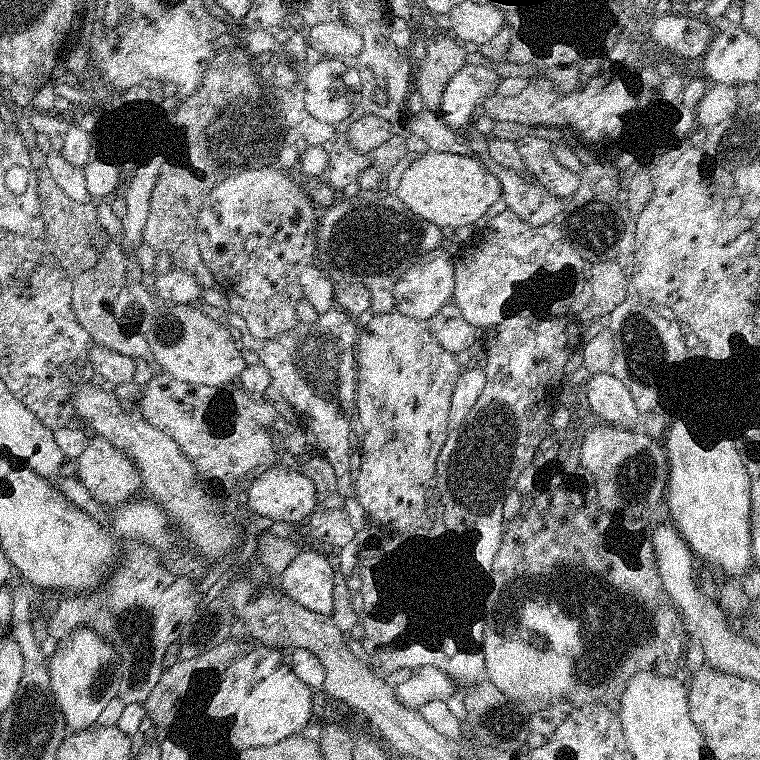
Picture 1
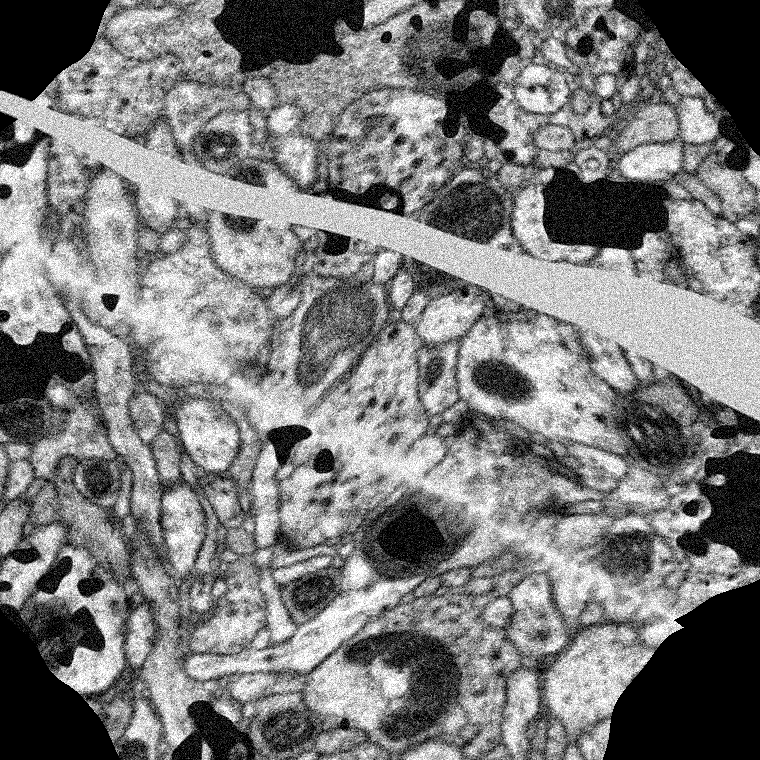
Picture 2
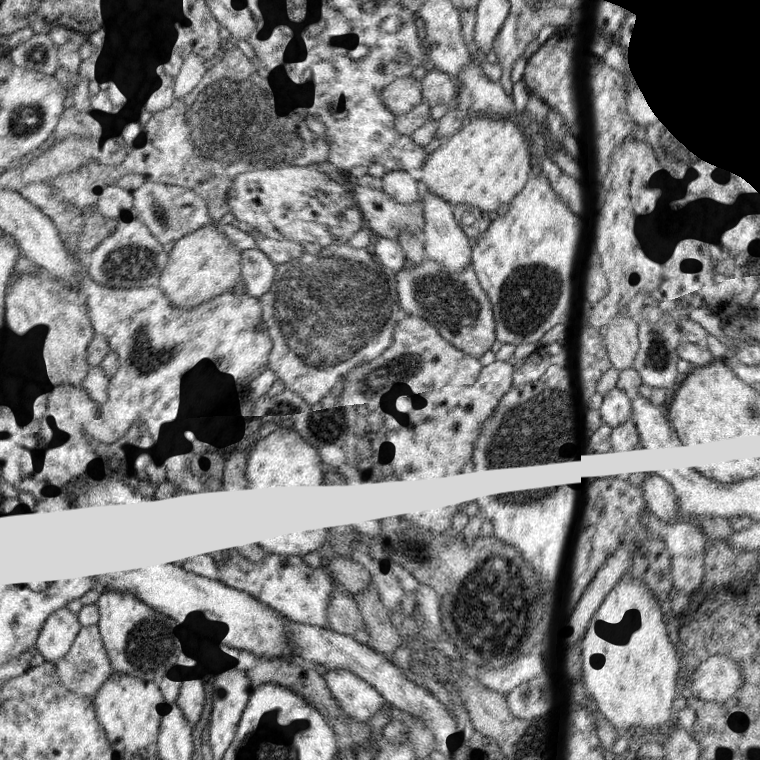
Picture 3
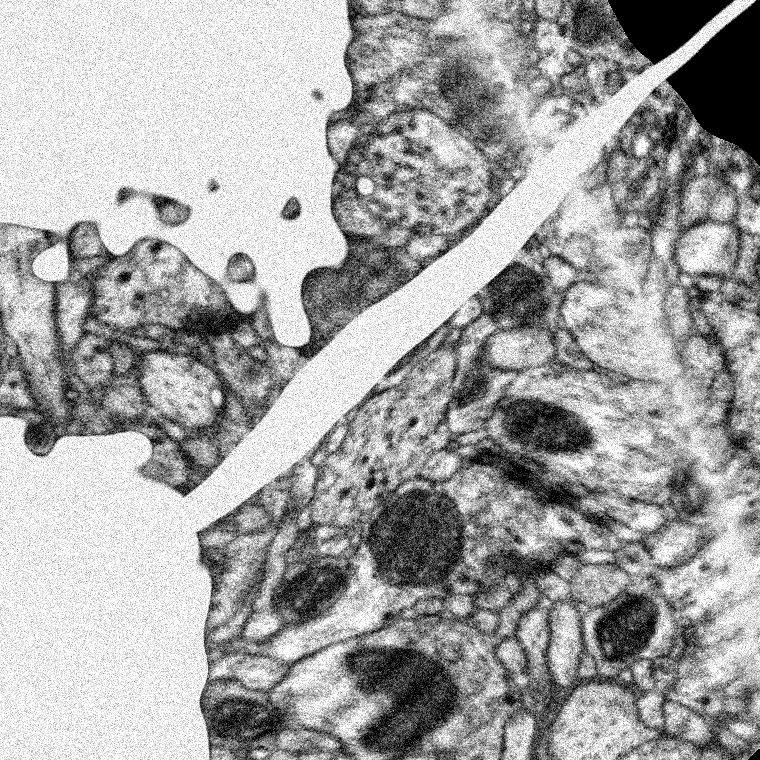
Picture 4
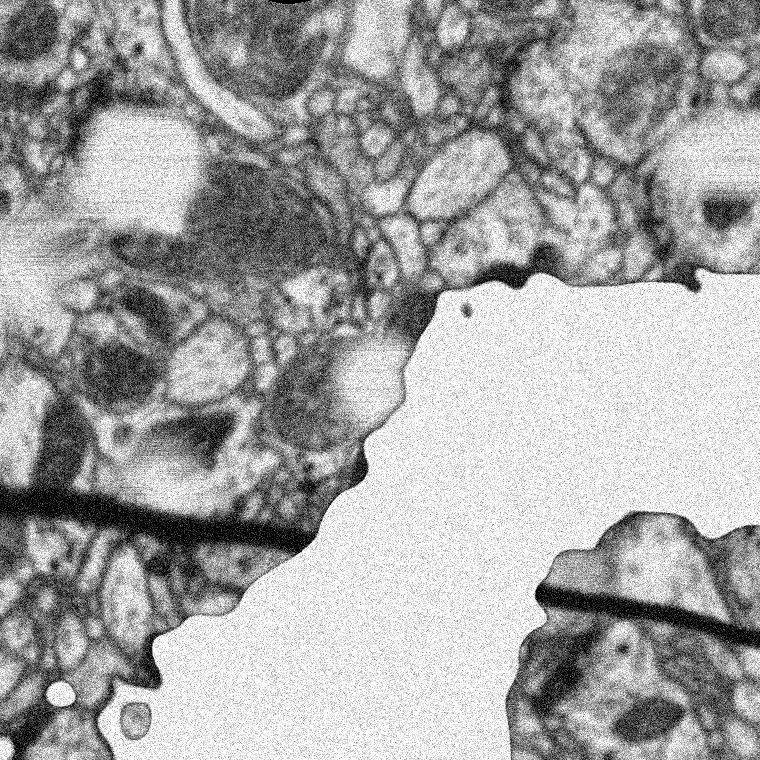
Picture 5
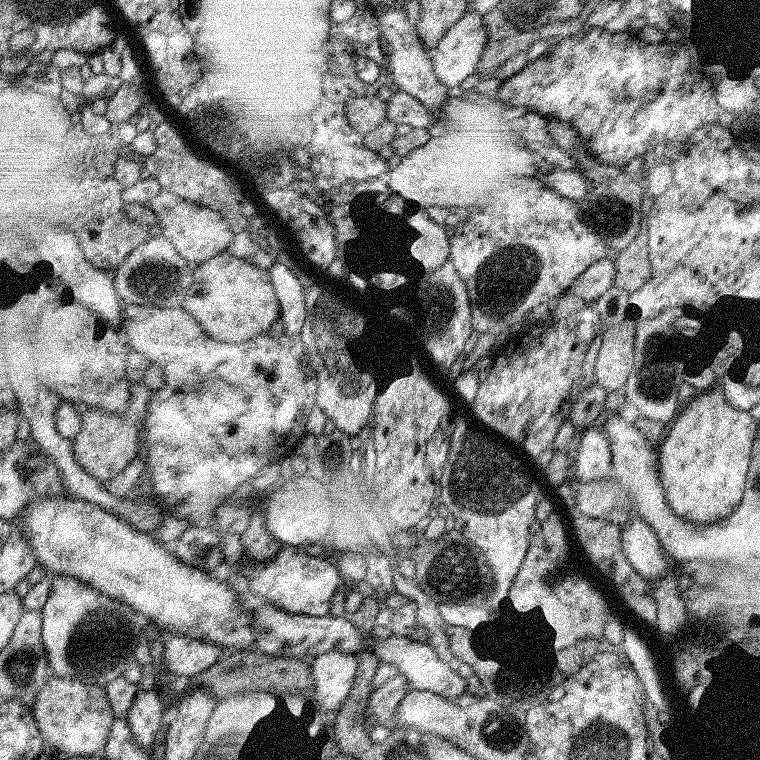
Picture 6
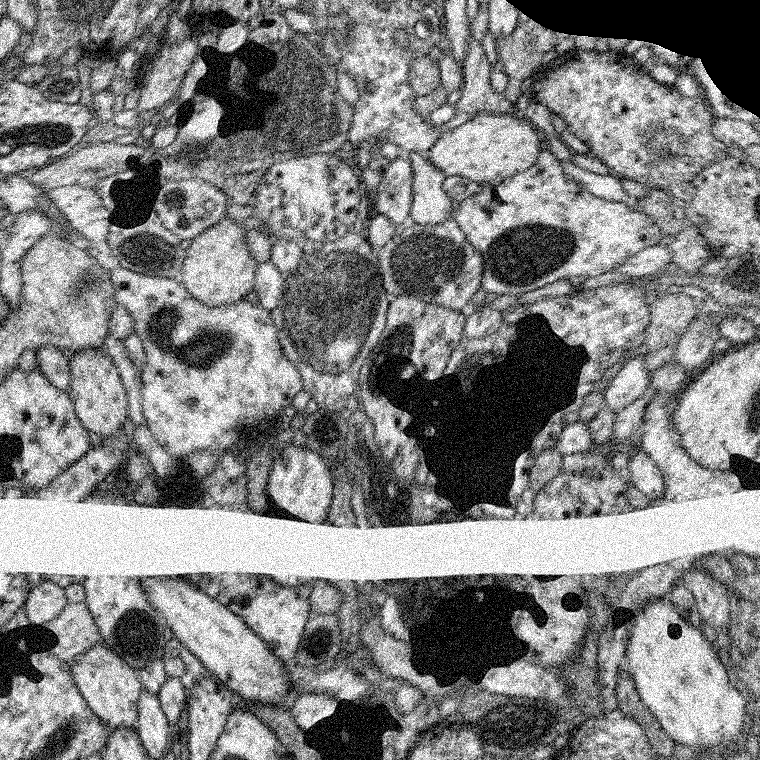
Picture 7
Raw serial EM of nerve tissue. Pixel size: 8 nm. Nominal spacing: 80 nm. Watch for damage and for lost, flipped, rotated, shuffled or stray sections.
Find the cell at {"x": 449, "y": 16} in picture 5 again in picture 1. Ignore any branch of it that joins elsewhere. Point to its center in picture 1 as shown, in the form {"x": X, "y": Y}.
{"x": 475, "y": 84}

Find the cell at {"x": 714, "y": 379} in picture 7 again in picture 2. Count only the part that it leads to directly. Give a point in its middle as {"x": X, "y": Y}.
{"x": 587, "y": 683}

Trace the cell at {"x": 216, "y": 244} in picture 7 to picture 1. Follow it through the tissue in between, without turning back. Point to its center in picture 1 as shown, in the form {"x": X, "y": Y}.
{"x": 196, "y": 349}

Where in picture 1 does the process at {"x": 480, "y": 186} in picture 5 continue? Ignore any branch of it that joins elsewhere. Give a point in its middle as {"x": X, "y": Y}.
{"x": 451, "y": 190}

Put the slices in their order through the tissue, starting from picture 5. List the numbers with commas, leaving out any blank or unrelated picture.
5, 7, 3, 6, 4, 2, 1

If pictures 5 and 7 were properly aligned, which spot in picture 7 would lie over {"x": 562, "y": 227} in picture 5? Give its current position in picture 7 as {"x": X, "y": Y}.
{"x": 607, "y": 199}

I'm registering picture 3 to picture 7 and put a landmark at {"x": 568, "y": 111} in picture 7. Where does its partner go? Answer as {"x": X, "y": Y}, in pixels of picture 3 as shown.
{"x": 561, "y": 99}

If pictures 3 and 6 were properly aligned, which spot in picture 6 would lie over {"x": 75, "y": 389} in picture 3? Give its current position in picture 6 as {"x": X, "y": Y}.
{"x": 112, "y": 407}

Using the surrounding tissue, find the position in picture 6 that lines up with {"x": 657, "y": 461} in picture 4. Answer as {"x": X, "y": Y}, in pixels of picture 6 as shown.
{"x": 562, "y": 227}

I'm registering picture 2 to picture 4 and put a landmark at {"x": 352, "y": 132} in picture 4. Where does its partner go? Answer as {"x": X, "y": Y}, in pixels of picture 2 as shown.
{"x": 317, "y": 150}

